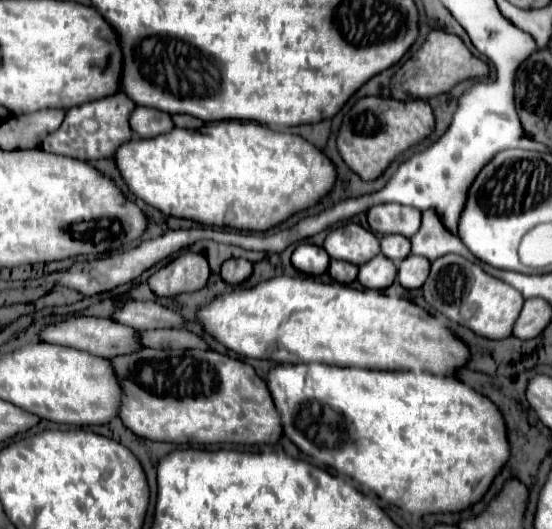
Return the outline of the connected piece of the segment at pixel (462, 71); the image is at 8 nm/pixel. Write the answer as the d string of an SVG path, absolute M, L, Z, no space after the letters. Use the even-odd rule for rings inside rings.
M433 30L429 32L421 50L411 60L407 60L393 76L391 94L397 100L429 100L433 96L447 94L461 80L487 78L487 76L489 76L489 66L483 60L475 58L461 38L447 34L443 30Z

